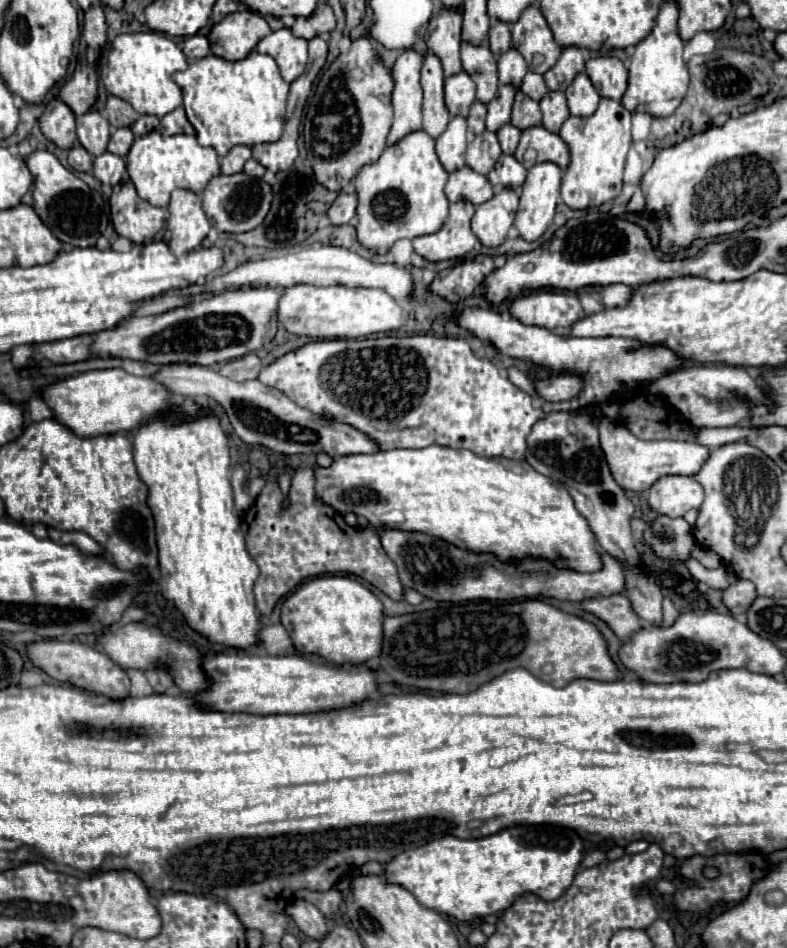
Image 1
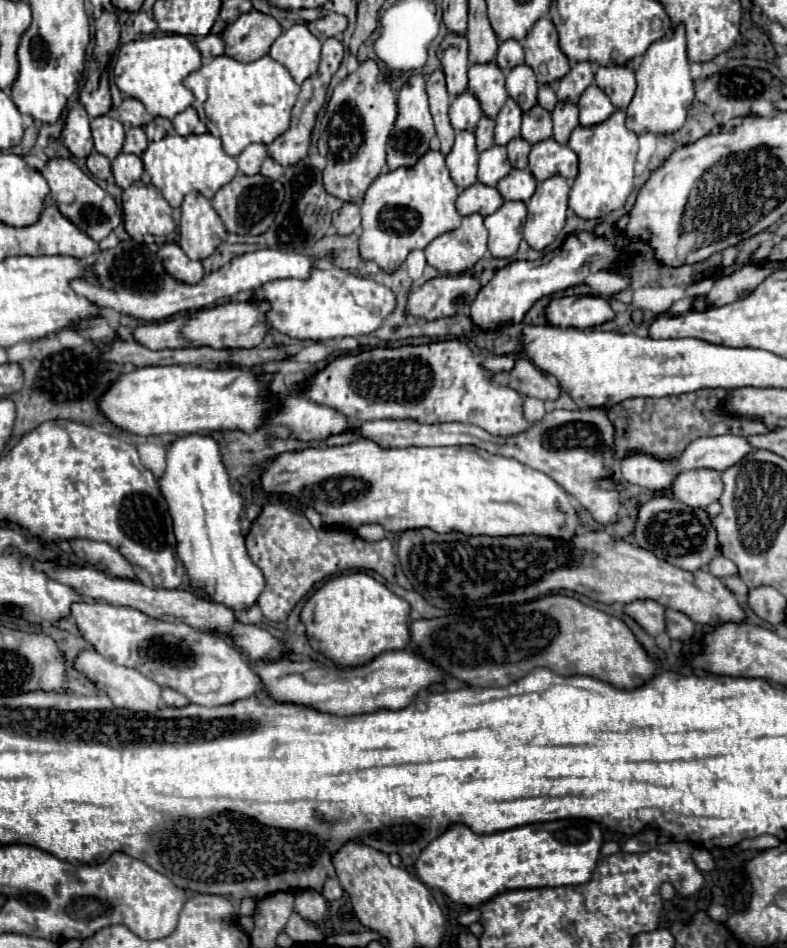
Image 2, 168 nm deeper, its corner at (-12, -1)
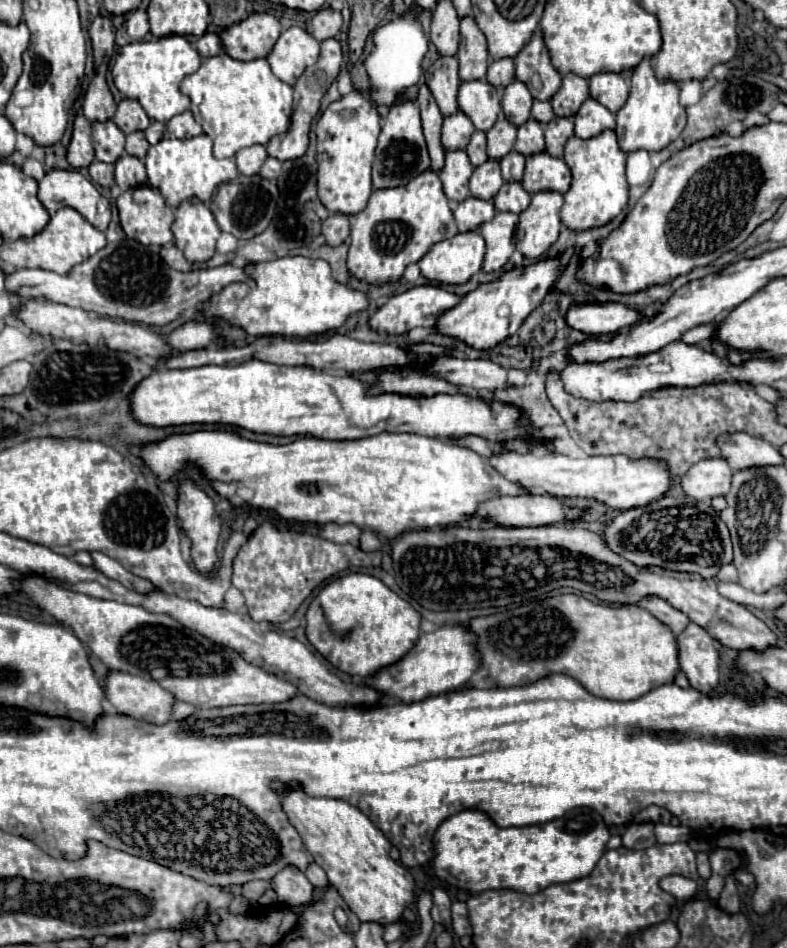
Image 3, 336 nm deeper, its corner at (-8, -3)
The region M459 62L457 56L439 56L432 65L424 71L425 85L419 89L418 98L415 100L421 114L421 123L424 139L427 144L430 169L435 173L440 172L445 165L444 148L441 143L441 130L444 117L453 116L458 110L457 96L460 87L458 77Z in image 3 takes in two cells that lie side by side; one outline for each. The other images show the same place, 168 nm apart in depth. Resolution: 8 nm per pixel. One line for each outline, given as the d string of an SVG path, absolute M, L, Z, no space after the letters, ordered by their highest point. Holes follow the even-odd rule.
M439 56L424 71L425 86L436 99L442 117L453 116L458 110L457 96L460 87L457 56Z
M422 85L419 89L418 98L415 100L421 114L421 123L424 139L427 144L430 169L435 173L440 172L445 165L444 148L441 143L441 130L444 117L438 109L436 99L430 93L427 86Z

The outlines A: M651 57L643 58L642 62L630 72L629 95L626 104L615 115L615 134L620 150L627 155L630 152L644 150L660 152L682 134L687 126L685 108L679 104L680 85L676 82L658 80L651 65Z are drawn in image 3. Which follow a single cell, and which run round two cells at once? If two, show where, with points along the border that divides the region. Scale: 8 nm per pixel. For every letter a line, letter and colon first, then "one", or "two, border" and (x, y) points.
A: one

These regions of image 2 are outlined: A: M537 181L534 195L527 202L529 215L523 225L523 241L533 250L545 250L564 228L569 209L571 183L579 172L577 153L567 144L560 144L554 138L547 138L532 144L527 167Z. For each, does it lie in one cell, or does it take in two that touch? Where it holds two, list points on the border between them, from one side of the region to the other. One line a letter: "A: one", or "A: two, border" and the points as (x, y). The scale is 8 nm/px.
A: two, border (537, 181), (557, 173), (570, 183)

